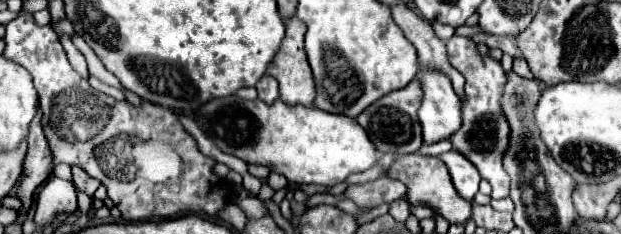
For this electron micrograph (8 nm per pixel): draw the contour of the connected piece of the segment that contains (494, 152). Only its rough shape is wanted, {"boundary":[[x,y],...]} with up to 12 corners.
{"boundary":[[467,37],[447,41],[447,59],[479,93],[465,93],[463,125],[451,135],[509,197],[503,157],[509,121],[501,109],[507,75]]}

